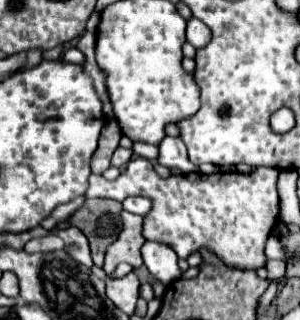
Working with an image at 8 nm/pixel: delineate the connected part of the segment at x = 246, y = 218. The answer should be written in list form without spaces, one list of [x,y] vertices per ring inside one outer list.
[[[133,157],[127,171],[115,181],[107,181],[101,175],[91,175],[85,197],[119,202],[133,195],[149,197],[153,207],[143,217],[143,237],[147,241],[169,245],[179,259],[187,259],[195,251],[209,249],[227,267],[257,269],[265,265],[265,241],[279,217],[277,175],[277,169],[253,167],[249,173],[187,173],[161,179],[149,159]]]

